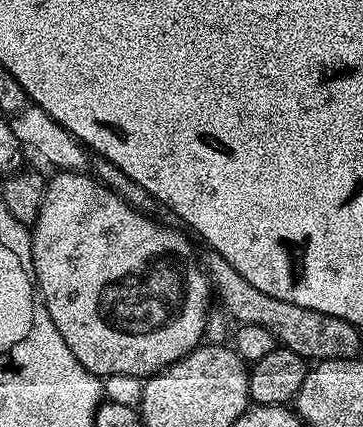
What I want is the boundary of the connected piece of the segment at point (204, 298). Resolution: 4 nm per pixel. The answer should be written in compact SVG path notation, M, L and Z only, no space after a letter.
M60 169L52 178L46 179L41 208L29 230L31 235L30 269L33 271L33 281L39 291L39 296L43 299L57 332L61 332L61 340L69 344L69 352L77 356L79 363L90 374L100 376L116 374L119 378L143 380L152 374L158 374L167 366L172 366L204 341L203 329L207 326L207 305L213 302L213 291L211 283L207 280L206 269L201 265L197 254L195 258L195 250L191 247L190 240L186 238L188 235L182 229L174 230L173 227L166 226L163 222L154 222L149 215L150 213L142 210L134 210L120 194L115 193L110 186L104 186L97 177L90 173Z

